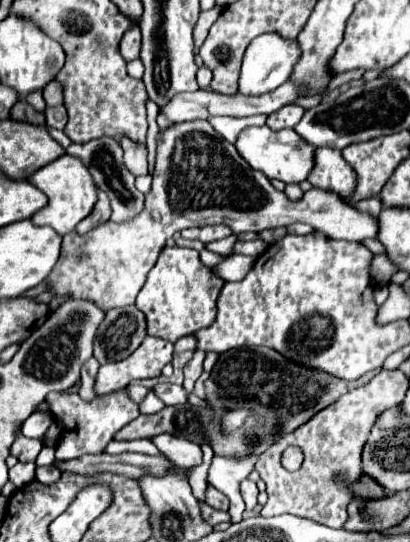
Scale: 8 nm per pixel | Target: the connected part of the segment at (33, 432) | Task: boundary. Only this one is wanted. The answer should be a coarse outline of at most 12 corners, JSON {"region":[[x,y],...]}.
{"region":[[32,413],[24,425],[22,435],[42,441],[46,441],[48,427],[52,423],[50,413]]}

